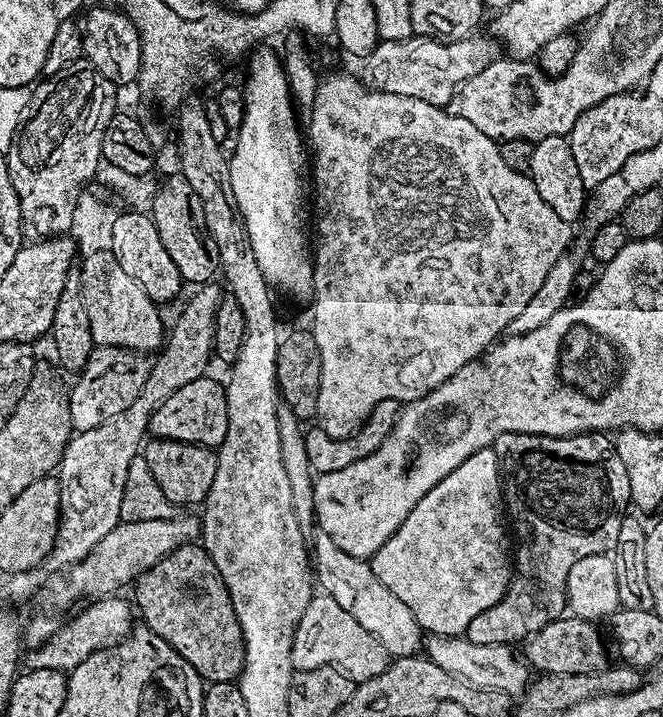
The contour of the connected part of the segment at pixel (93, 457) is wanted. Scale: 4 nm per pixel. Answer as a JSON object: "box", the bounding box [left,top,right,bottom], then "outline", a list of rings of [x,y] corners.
{"box":[46,282,222,570],"outline":[[[209,282],[193,291],[196,293],[181,310],[176,325],[173,328],[171,325],[166,343],[159,349],[161,352],[156,365],[149,370],[145,380],[143,377],[134,402],[130,402],[122,414],[114,414],[114,418],[102,422],[102,426],[76,432],[71,437],[58,467],[60,529],[56,531],[52,555],[46,561],[49,569],[63,570],[84,560],[86,554],[90,554],[90,550],[106,534],[110,534],[116,524],[121,523],[120,506],[126,474],[130,470],[130,462],[141,451],[149,435],[154,410],[158,410],[158,406],[162,406],[162,402],[166,402],[174,390],[205,375],[208,355],[213,355],[212,335],[216,325],[216,309],[220,307],[222,299],[222,293],[214,285]]]}

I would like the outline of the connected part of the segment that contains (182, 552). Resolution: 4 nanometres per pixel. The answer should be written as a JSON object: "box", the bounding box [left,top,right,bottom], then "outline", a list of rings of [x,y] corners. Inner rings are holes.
{"box":[134,542,244,684],"outline":[[[189,542],[175,548],[134,581],[134,608],[143,623],[162,638],[208,684],[233,683],[244,669],[244,639],[222,582],[210,554],[199,543]]]}

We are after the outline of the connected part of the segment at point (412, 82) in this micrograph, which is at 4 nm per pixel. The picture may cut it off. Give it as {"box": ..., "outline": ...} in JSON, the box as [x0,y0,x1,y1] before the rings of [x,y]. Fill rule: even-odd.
{"box":[363,34,494,106],"outline":[[[415,34],[406,40],[380,40],[376,49],[363,61],[363,83],[377,92],[418,98],[437,106],[449,105],[456,89],[491,63],[494,48],[487,35],[473,34],[462,40],[432,40]],[[448,103],[448,104],[447,104]]]}

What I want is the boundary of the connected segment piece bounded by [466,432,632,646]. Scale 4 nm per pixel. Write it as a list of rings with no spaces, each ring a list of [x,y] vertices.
[[[507,432],[497,438],[494,447],[500,459],[505,507],[514,533],[514,575],[497,604],[490,606],[490,610],[482,610],[478,618],[470,621],[466,635],[470,642],[485,646],[516,646],[538,634],[542,626],[565,615],[570,566],[574,566],[578,558],[599,552],[608,554],[615,549],[618,530],[622,530],[622,522],[632,504],[630,474],[626,474],[626,466],[622,466],[622,458],[618,458],[615,439],[603,432],[581,432],[578,436]]]

